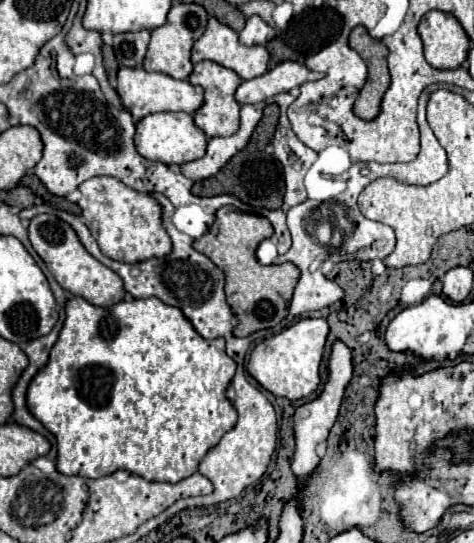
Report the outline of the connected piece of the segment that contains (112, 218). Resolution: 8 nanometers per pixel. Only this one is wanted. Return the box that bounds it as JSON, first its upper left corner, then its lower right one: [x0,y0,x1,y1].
[77,176,171,264]

